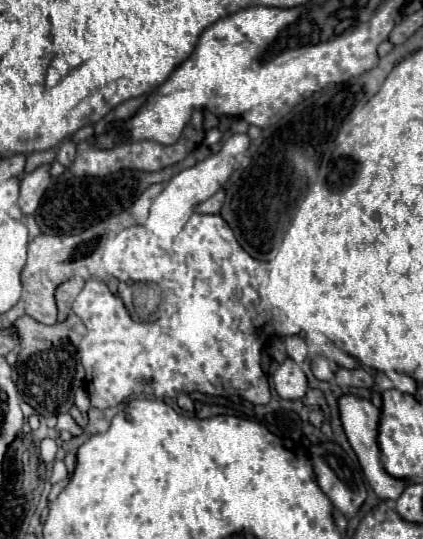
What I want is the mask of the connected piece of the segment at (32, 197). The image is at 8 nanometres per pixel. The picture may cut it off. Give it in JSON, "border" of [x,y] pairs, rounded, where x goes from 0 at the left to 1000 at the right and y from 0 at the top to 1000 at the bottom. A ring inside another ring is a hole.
{"border":[[[97,308],[73,323],[50,330],[50,360],[45,360],[45,386],[59,401],[73,401],[106,362],[116,345],[116,308]]]}

